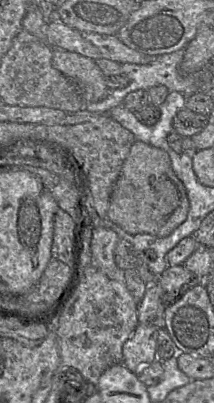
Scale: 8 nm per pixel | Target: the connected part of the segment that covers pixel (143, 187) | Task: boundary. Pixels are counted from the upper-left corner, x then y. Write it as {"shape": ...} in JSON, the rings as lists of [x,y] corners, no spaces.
{"shape":[[[135,141],[111,193],[107,219],[130,234],[169,236],[187,218],[189,200],[166,151]]]}

